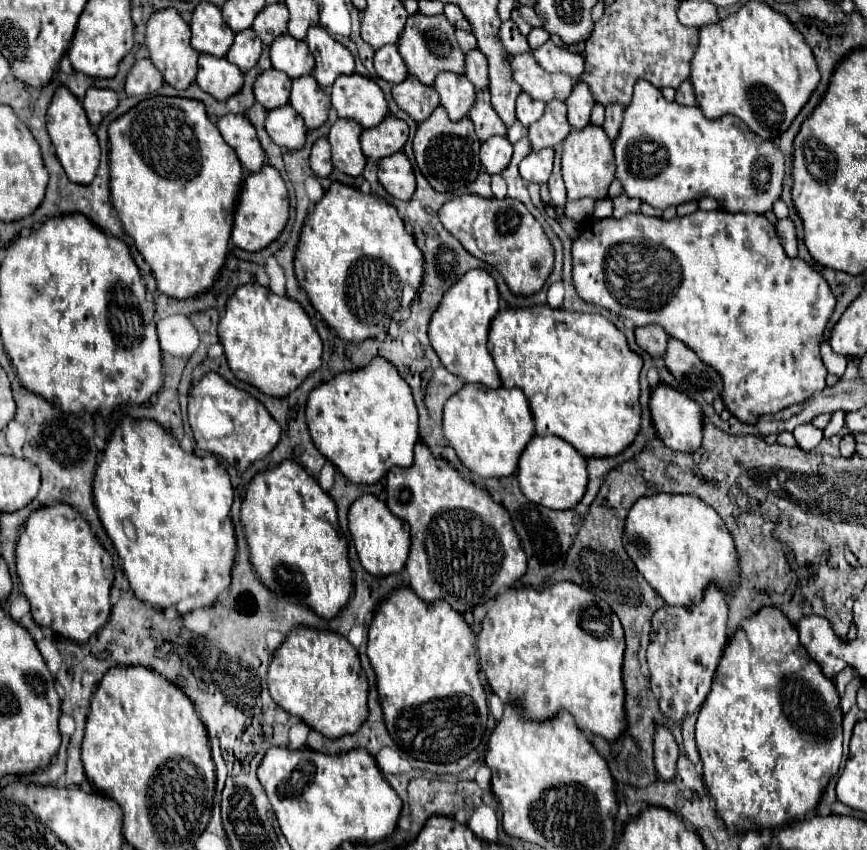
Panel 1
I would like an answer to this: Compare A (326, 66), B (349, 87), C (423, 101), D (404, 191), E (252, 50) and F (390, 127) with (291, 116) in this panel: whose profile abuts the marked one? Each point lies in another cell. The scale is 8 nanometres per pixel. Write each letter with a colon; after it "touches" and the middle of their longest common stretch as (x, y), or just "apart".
A: apart
B: apart
C: apart
D: apart
E: apart
F: apart

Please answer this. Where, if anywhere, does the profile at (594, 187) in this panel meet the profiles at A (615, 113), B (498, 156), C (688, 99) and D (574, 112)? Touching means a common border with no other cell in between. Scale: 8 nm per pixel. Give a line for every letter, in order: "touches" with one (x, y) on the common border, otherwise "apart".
A: touches (606, 135)
B: apart
C: apart
D: touches (580, 130)

